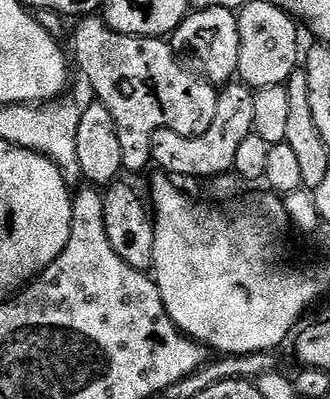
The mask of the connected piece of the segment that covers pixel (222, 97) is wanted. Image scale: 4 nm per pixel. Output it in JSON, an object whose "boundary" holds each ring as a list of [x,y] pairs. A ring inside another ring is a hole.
{"boundary":[[[234,79],[217,94],[215,123],[198,137],[184,137],[170,129],[155,131],[151,139],[151,161],[158,165],[160,172],[177,177],[206,177],[212,179],[228,174],[233,169],[235,154],[247,135],[253,132],[255,123],[254,90],[244,81]],[[177,176],[177,177],[176,177]]]}

